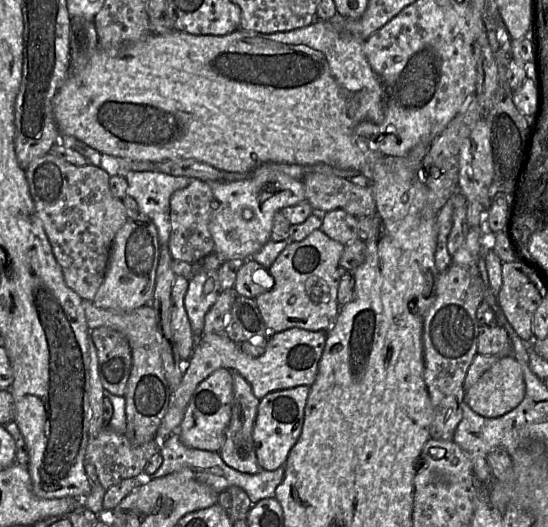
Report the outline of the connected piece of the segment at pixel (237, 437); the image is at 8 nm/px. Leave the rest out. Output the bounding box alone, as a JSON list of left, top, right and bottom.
[219,371,261,474]

